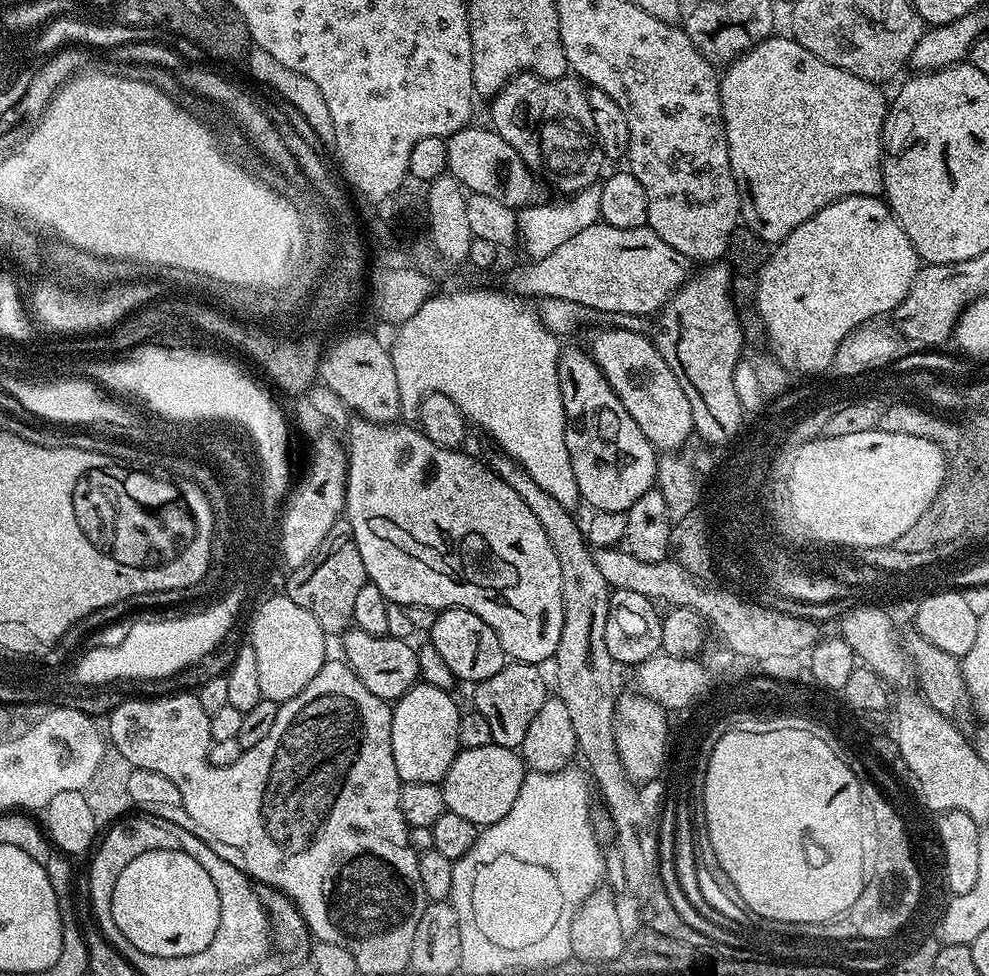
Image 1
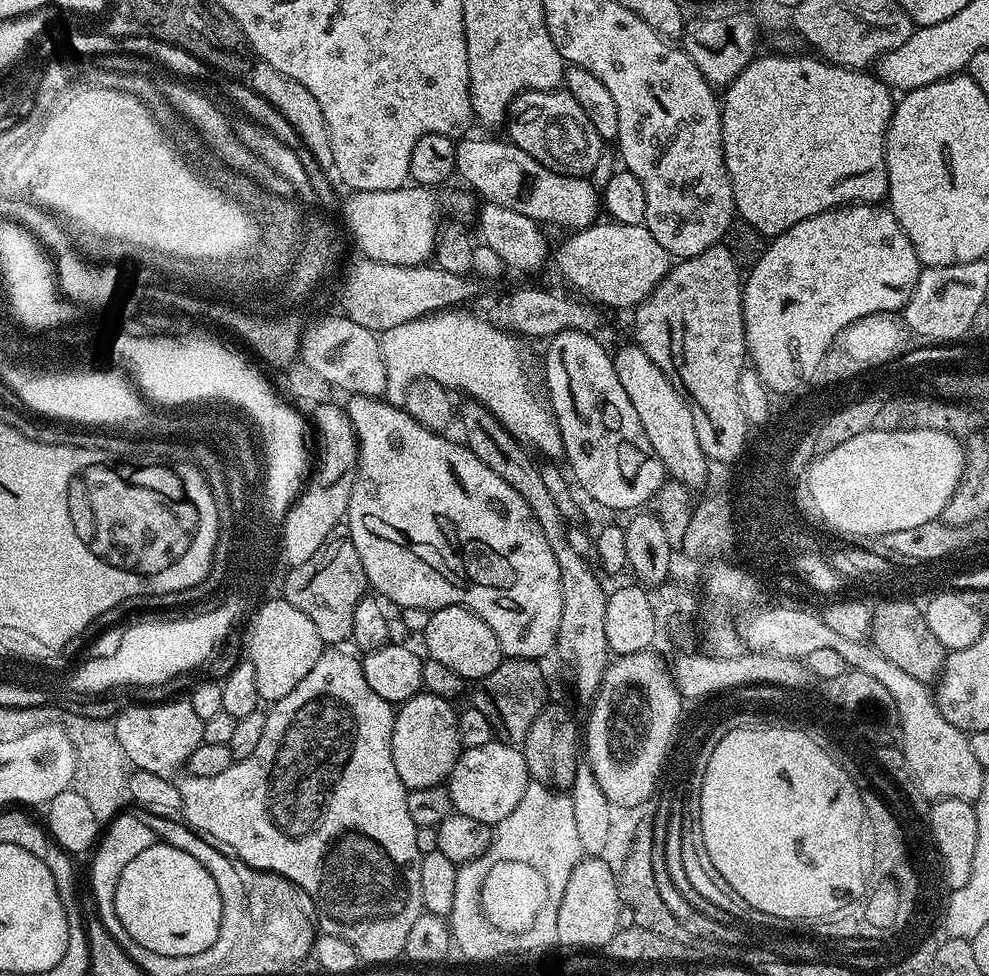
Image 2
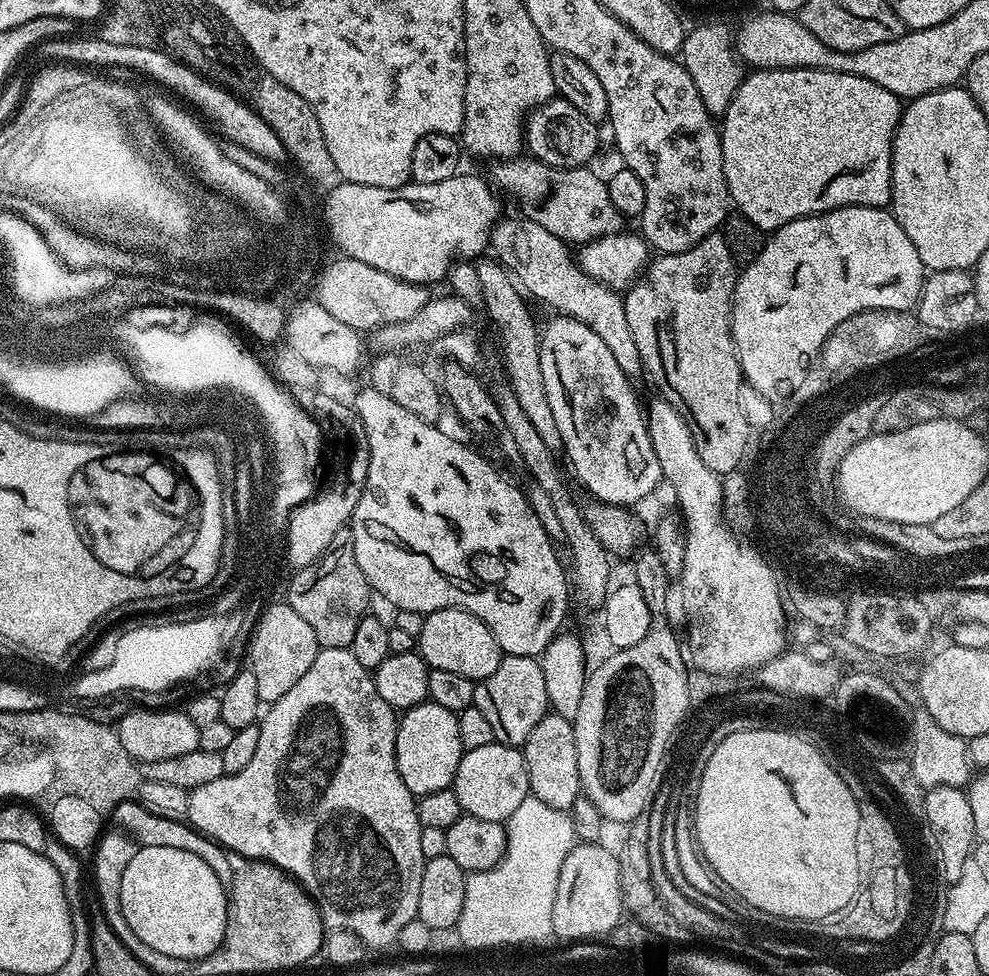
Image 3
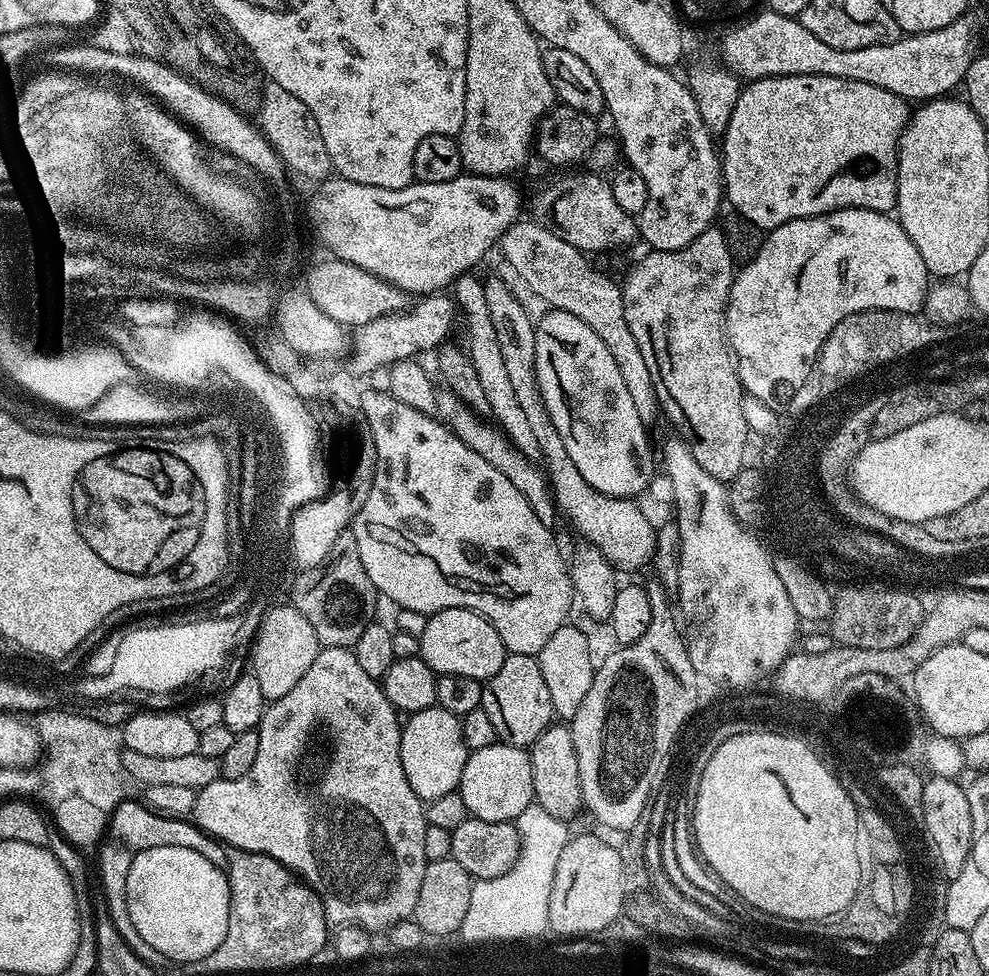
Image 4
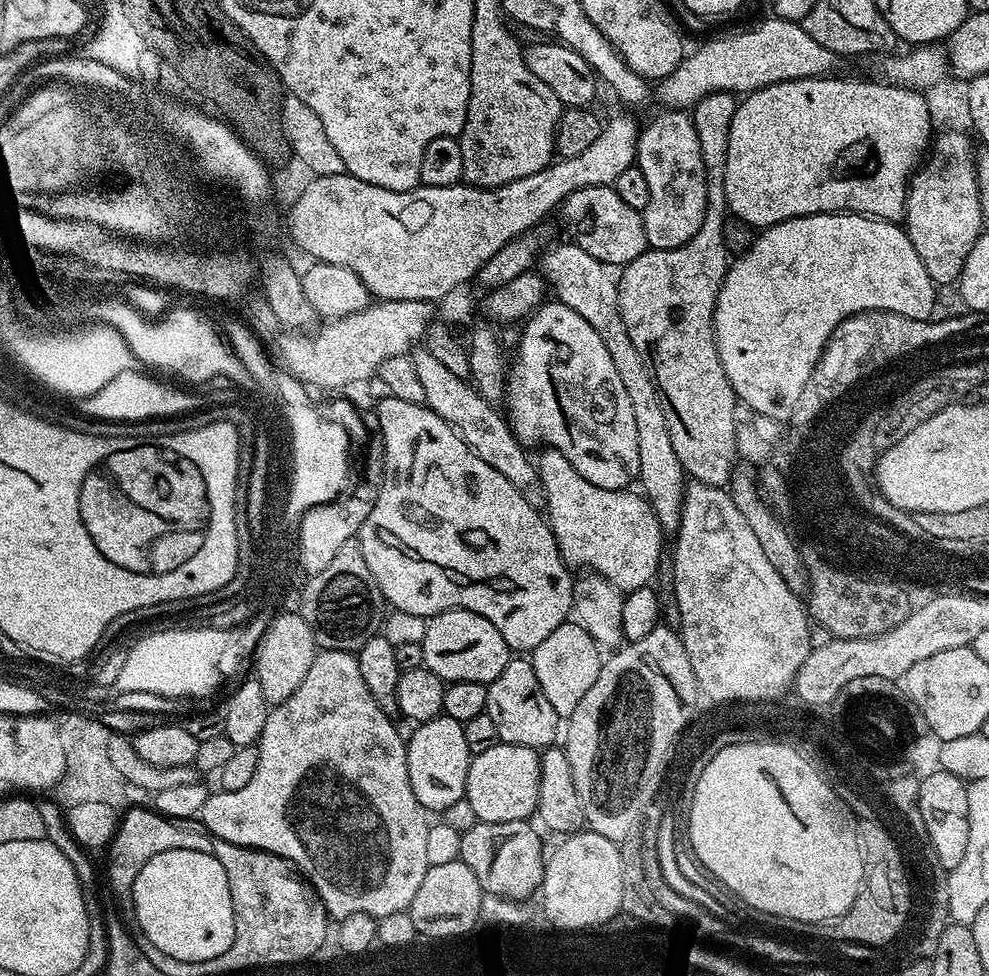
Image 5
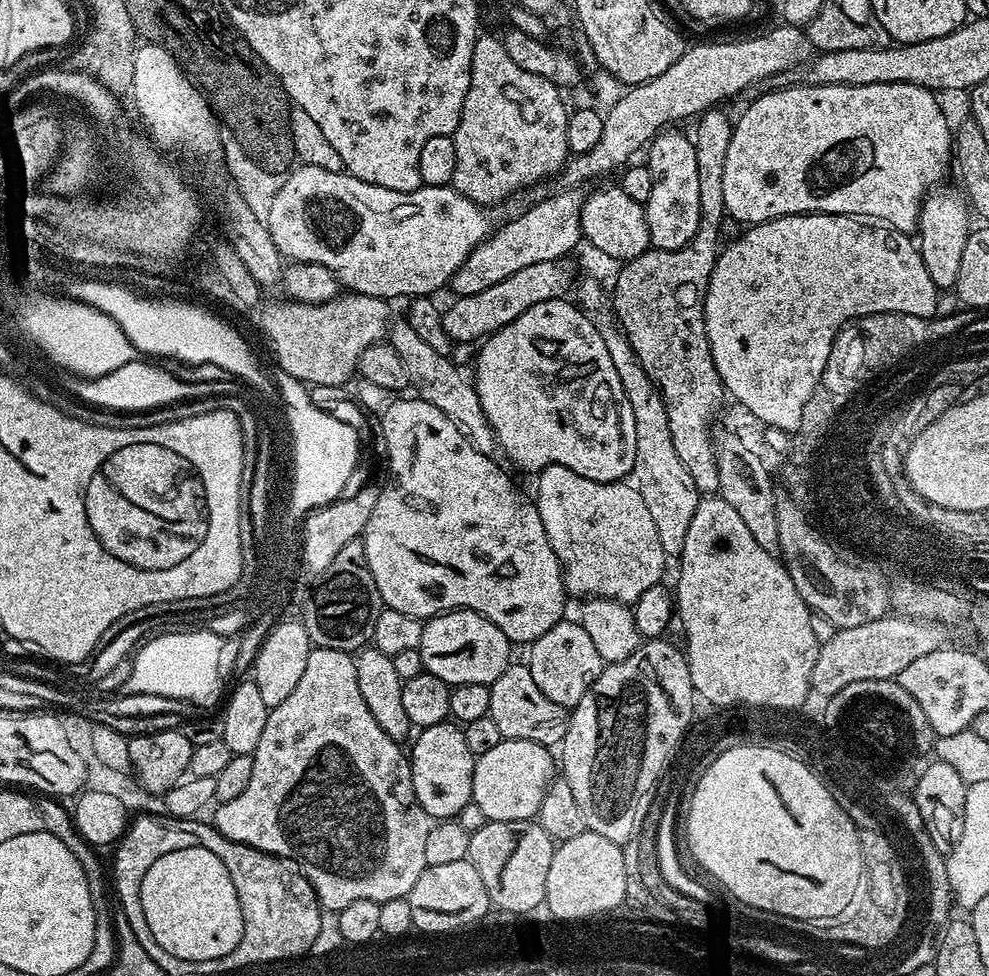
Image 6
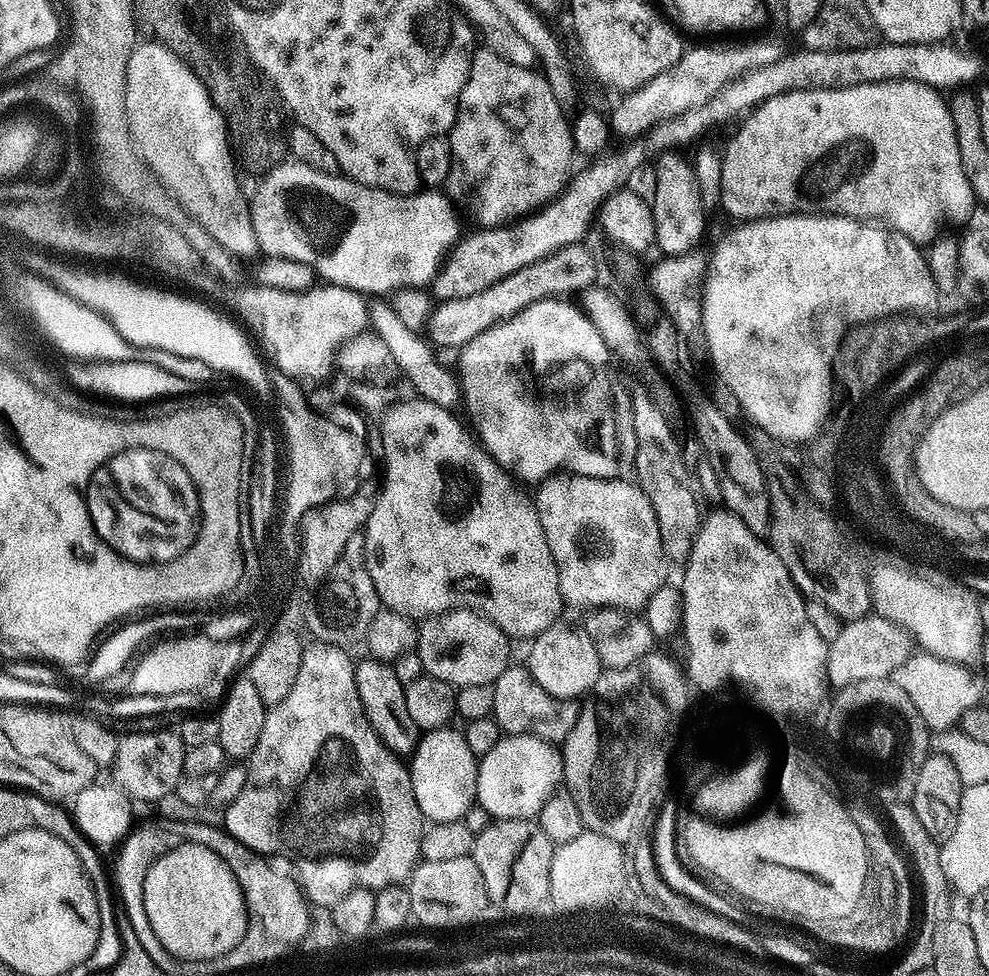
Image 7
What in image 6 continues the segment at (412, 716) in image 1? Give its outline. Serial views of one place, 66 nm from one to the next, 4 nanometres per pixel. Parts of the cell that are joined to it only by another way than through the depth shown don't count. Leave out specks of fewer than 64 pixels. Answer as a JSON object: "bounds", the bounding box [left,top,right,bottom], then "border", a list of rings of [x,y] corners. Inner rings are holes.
{"bounds":[410,722,477,821],"border":[[[455,722],[435,724],[429,728],[419,729],[415,740],[416,745],[413,746],[412,752],[410,748],[410,759],[416,800],[422,806],[422,810],[426,810],[429,818],[447,821],[449,818],[459,817],[460,811],[472,803],[472,775],[477,762],[477,757],[470,754],[470,746],[466,746],[463,727]]]}

